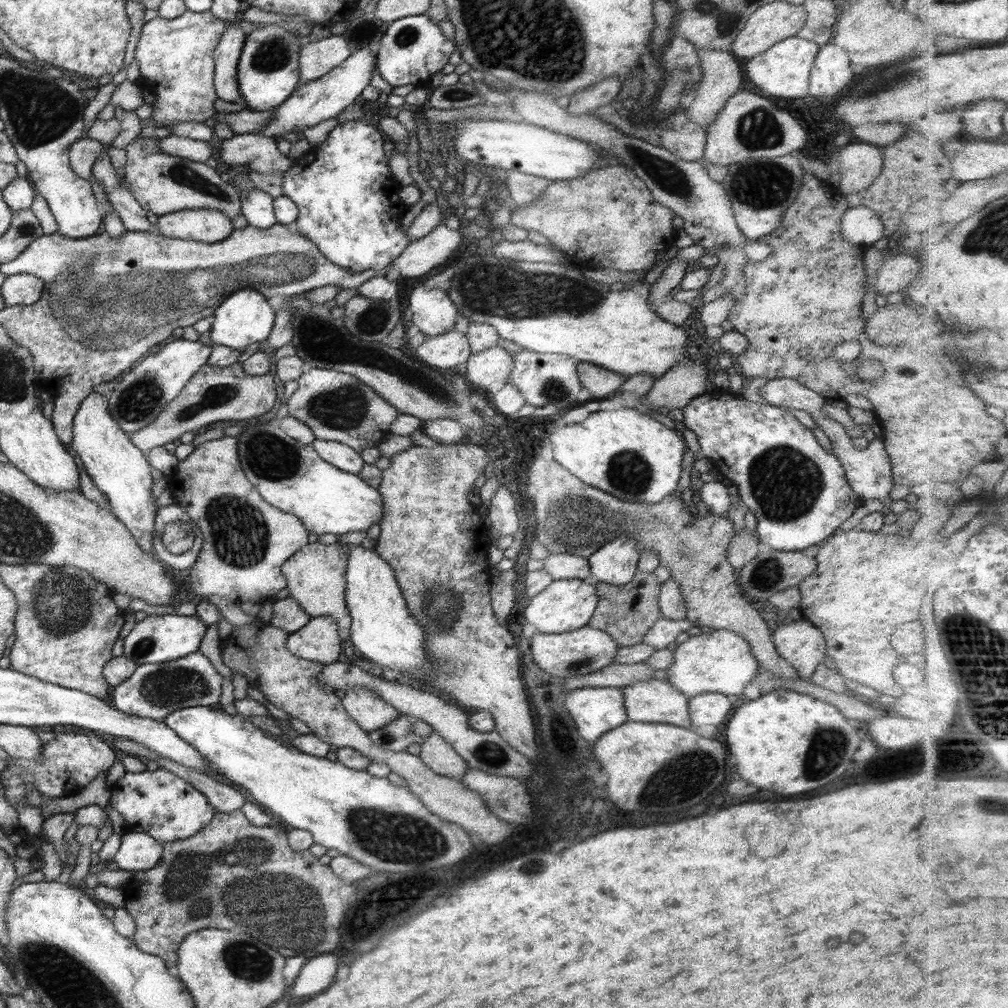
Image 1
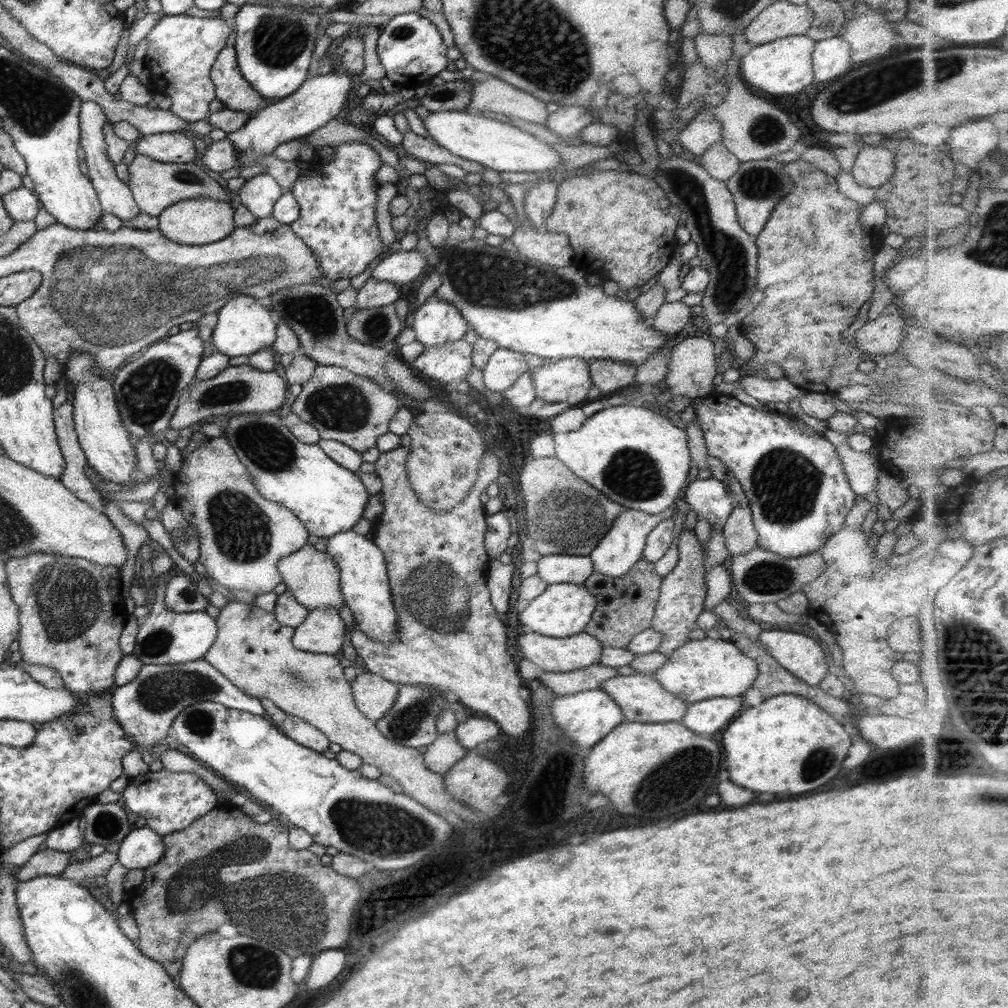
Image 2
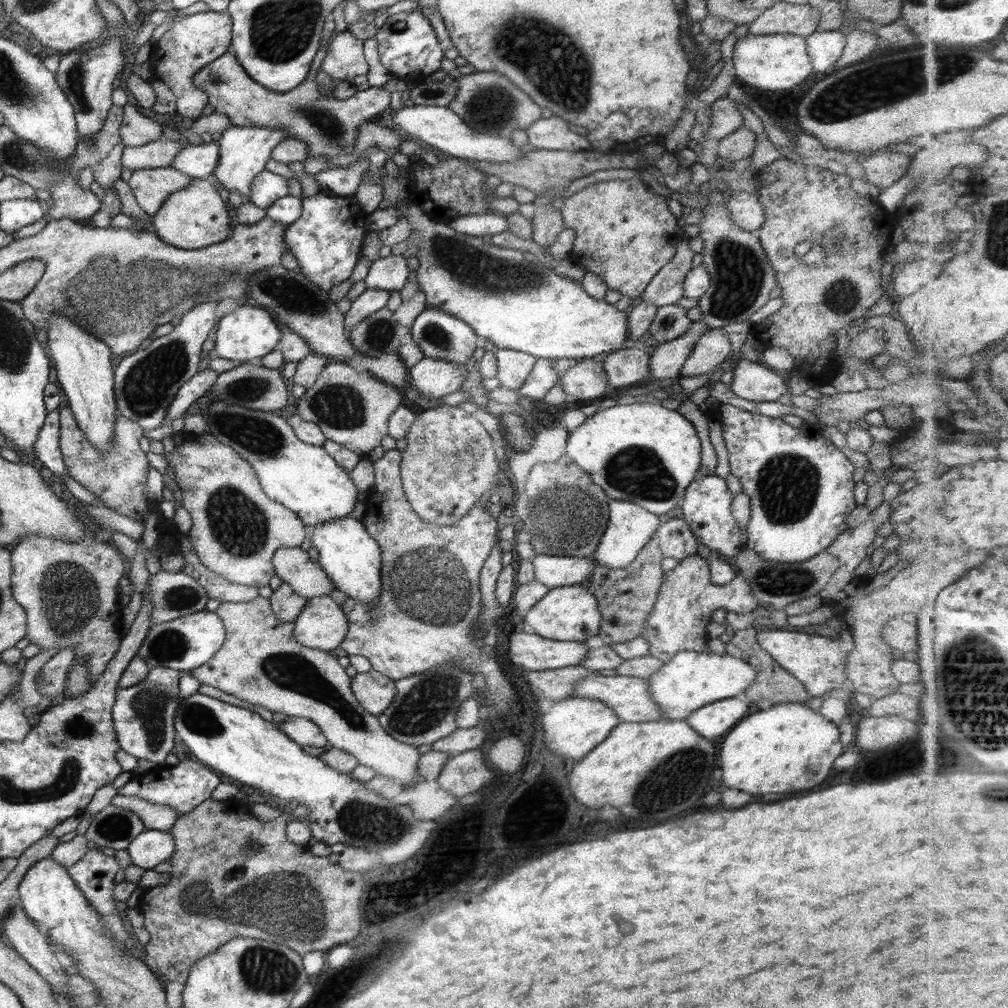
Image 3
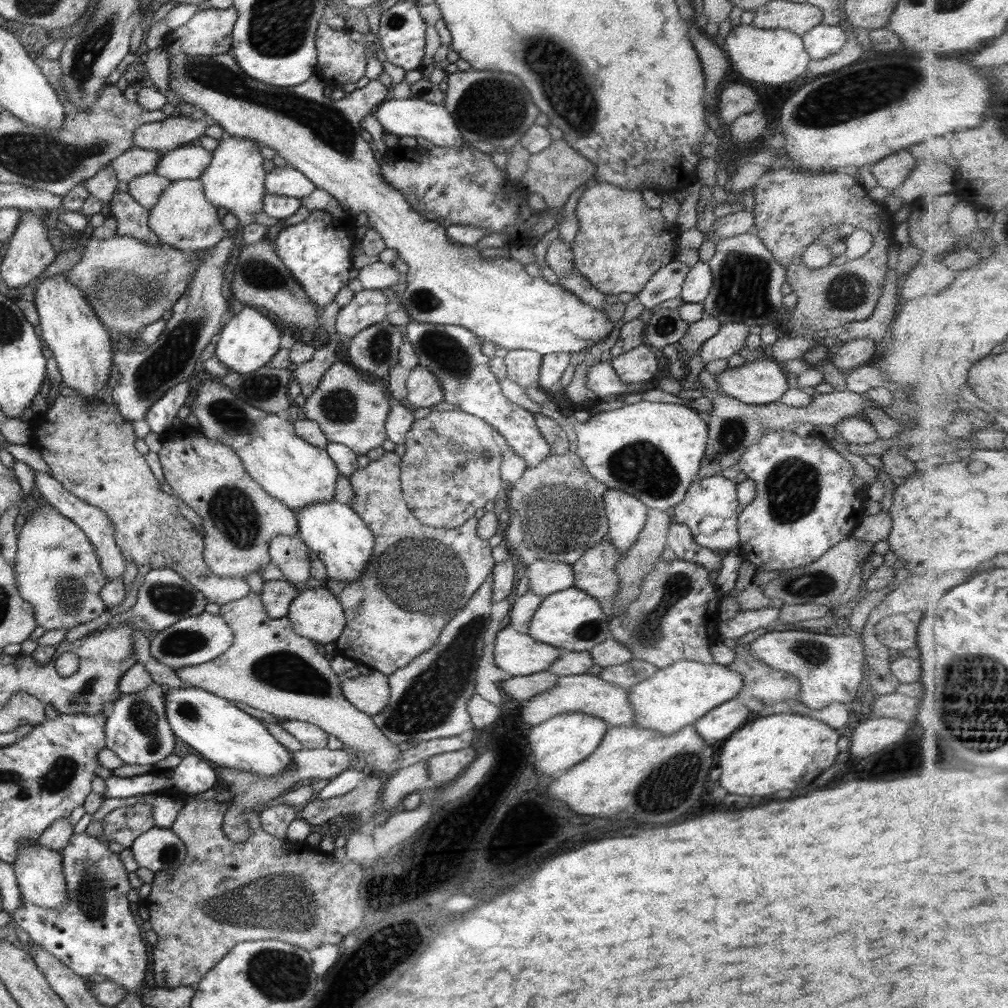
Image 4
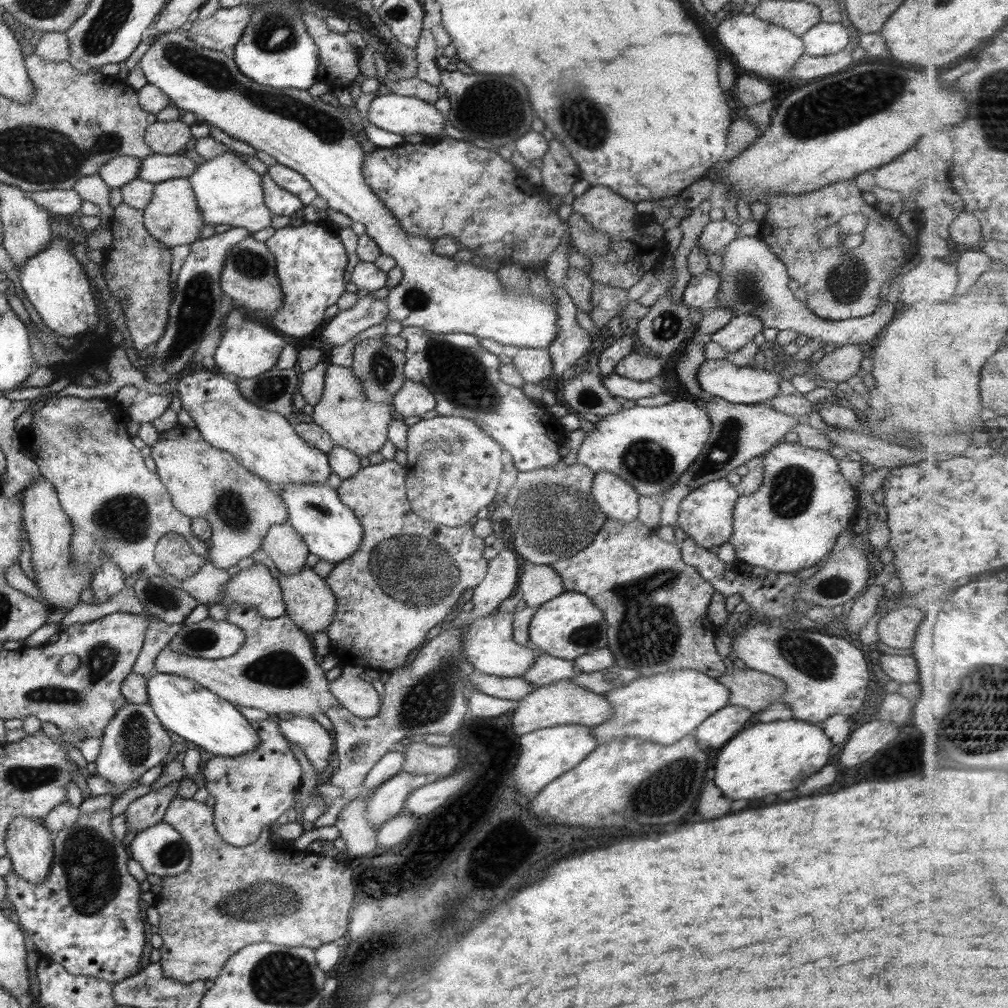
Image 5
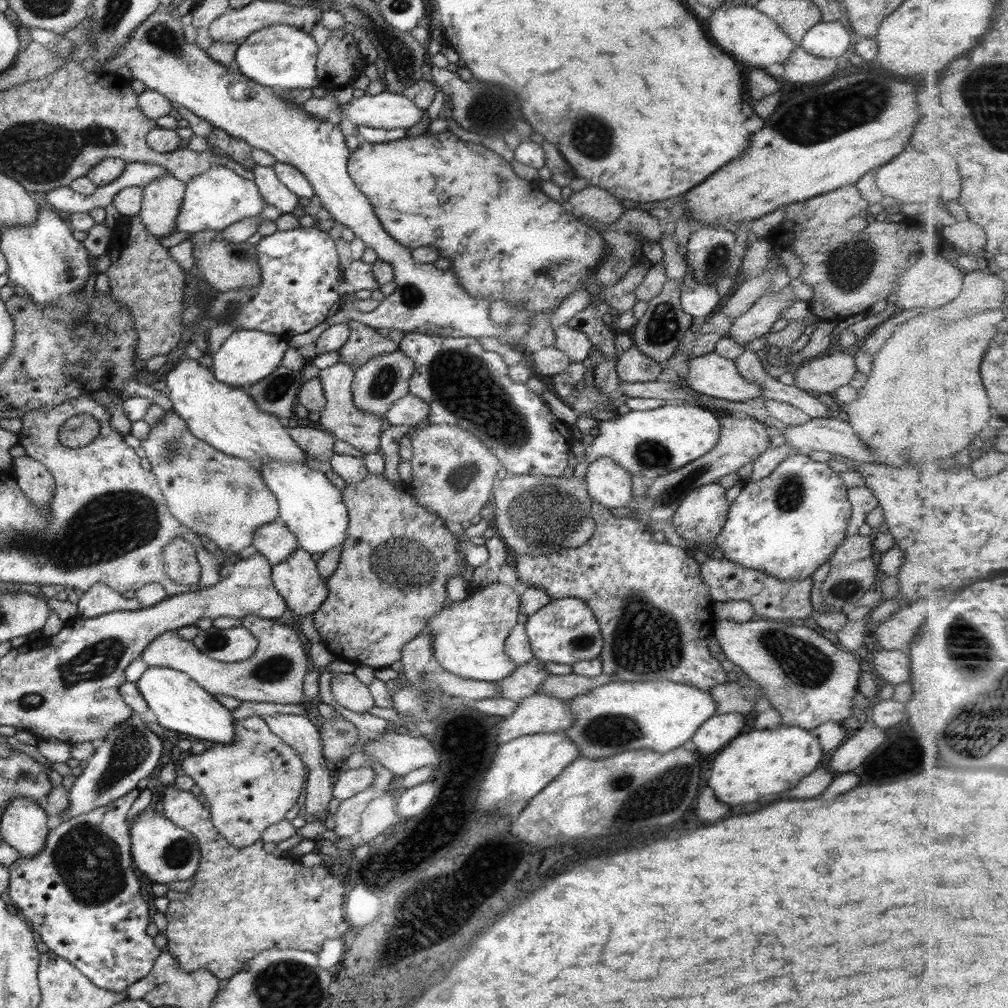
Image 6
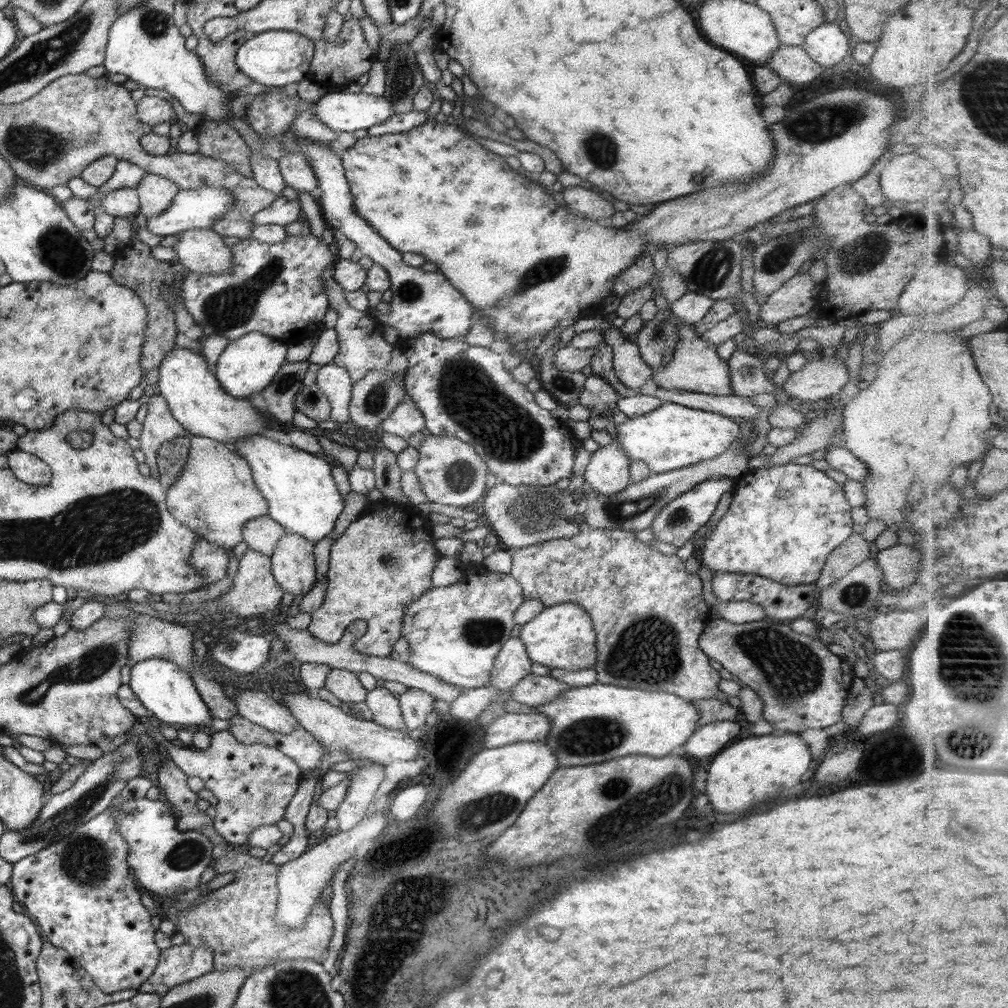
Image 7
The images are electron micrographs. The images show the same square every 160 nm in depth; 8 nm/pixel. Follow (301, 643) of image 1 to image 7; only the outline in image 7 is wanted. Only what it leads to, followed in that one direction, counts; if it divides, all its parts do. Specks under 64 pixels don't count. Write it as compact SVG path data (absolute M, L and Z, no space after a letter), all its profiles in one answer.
M285 532L275 543L270 556L270 571L285 593L305 595L315 585L312 542Z

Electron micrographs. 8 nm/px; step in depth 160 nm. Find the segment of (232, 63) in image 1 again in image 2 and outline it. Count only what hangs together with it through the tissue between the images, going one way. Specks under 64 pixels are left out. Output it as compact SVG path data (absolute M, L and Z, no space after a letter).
M225 45L212 64L209 80L214 86L214 96L224 109L253 112L261 106L263 98L239 72L234 45Z

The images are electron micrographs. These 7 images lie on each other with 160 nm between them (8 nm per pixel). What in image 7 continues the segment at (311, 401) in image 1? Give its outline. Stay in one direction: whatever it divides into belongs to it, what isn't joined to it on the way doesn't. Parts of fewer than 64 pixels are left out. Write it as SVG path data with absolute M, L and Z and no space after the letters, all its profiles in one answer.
M332 363L321 365L315 371L315 383L317 389L326 396L330 404L330 420L337 422L349 422L348 404L351 396L351 379L345 369Z

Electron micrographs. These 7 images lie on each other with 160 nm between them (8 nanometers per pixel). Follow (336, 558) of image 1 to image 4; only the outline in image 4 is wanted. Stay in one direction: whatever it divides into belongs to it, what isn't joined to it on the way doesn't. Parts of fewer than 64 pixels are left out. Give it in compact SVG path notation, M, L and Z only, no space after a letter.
M272 536L268 544L271 564L279 568L282 578L291 584L303 583L309 578L308 548L297 536Z

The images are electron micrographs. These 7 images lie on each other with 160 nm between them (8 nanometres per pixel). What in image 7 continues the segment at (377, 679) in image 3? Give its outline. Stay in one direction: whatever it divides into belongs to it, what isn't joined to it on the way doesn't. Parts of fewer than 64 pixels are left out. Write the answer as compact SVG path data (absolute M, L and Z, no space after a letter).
M331 669L324 680L324 688L340 702L364 702L366 690L357 681L357 676L345 669Z

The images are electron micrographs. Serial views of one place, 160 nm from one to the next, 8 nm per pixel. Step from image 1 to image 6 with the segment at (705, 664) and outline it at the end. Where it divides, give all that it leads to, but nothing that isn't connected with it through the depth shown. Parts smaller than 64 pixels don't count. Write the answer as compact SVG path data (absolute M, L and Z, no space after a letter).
M649 680L643 684L608 682L566 700L566 706L573 720L562 733L575 745L579 757L591 760L627 750L647 748L663 754L677 746L688 746L699 725L715 712L708 692L670 680Z

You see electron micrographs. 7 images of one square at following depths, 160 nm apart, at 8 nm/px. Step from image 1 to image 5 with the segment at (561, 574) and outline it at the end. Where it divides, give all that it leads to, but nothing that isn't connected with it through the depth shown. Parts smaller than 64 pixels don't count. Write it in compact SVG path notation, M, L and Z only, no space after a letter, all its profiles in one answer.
M533 564L527 568L522 572L517 588L525 606L535 609L563 593L563 583L550 565Z

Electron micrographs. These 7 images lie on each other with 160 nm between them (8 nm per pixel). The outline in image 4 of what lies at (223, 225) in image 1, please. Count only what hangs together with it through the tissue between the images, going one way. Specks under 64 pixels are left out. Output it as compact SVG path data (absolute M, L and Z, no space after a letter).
M200 179L174 180L161 191L157 202L148 210L147 226L162 245L183 252L198 252L214 247L226 234L215 211L216 208L203 196Z

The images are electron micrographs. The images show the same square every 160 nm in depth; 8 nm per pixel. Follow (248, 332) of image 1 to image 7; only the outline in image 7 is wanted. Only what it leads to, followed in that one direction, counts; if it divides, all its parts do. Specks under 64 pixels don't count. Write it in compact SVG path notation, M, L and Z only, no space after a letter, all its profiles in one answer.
M249 332L231 342L220 353L214 367L214 378L220 388L229 396L237 399L258 395L271 383L273 376L286 362L285 356L288 346L277 342L259 332Z

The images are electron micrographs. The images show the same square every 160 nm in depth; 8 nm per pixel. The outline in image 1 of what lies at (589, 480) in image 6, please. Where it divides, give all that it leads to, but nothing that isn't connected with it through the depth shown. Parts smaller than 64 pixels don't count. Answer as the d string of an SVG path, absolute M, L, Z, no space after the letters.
M631 534L606 542L586 558L590 568L589 580L613 586L627 584L637 571L637 544L637 538Z

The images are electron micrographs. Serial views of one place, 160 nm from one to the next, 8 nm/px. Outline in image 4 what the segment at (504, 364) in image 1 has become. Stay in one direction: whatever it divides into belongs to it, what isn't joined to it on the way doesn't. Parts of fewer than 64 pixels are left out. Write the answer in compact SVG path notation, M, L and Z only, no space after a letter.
M529 350L505 352L502 359L507 370L506 378L521 388L536 386L542 356Z

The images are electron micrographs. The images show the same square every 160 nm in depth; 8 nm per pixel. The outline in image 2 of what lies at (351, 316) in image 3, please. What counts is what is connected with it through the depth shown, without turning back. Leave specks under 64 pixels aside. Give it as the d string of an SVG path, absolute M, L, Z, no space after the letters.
M369 277L357 291L354 307L356 309L382 307L393 304L399 299L398 295L398 286Z

